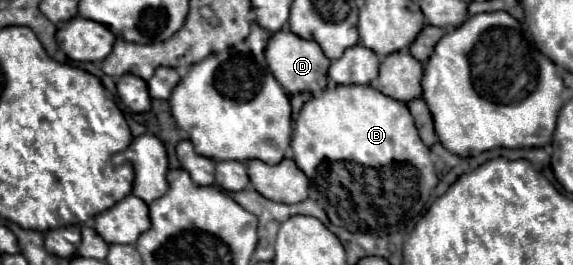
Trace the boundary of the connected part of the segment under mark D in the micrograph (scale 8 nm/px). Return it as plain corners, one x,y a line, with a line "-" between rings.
278,31
270,37
266,47
266,63
272,75
278,79
278,83
290,93
302,93
302,91
316,91
322,87
322,77
328,79
328,67
330,59
322,53
318,43
306,41
290,31

